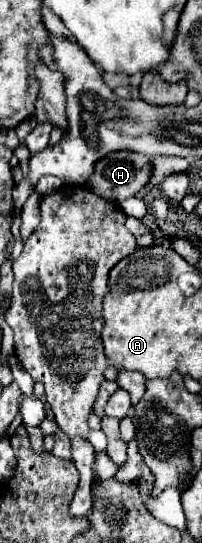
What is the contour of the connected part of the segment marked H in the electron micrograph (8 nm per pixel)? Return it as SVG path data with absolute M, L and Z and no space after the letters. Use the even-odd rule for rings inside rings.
M116 151L94 163L94 173L88 179L88 187L106 197L108 201L122 203L128 197L136 197L148 185L152 177L150 155L136 151Z

